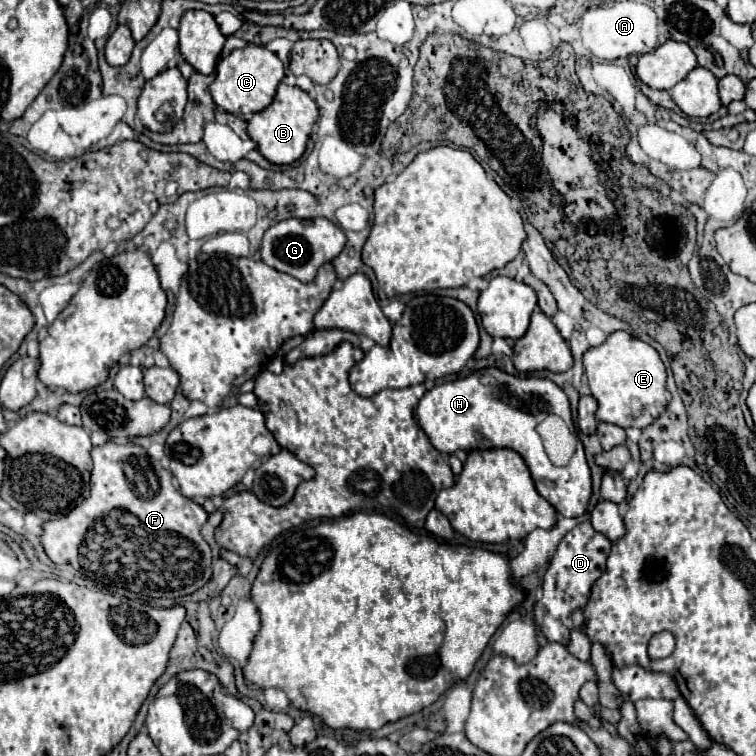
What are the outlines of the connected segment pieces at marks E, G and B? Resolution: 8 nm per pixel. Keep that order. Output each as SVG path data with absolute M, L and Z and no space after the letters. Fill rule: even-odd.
M615 331L599 347L591 347L583 355L585 375L591 387L591 395L597 399L597 419L619 427L651 425L667 407L667 371L665 365L649 343L633 337L627 331Z
M289 217L285 221L279 221L277 225L269 227L263 235L263 243L261 243L261 257L267 265L285 271L289 275L293 275L295 279L309 283L311 279L315 279L317 269L331 261L335 255L339 255L339 251L345 247L347 239L345 233L331 223L329 219L317 217L317 219L297 219L297 217Z
M281 83L273 103L253 115L253 119L249 121L247 133L255 141L257 149L263 153L265 159L269 159L271 163L277 163L277 165L287 165L287 163L297 161L305 153L309 133L317 121L317 115L319 115L319 107L307 91L303 91L295 85L291 87L291 85Z

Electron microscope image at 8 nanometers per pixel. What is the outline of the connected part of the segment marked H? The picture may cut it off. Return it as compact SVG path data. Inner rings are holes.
M485 367L467 377L435 385L421 397L419 405L415 407L415 415L433 447L441 453L455 453L457 449L475 447L509 447L517 451L527 463L539 495L547 499L557 509L557 513L565 517L579 517L587 511L591 497L591 479L585 453L577 451L577 455L573 455L565 467L557 467L549 461L535 429L537 423L545 419L547 409L563 417L565 423L573 427L569 399L551 379L519 377L499 367Z

